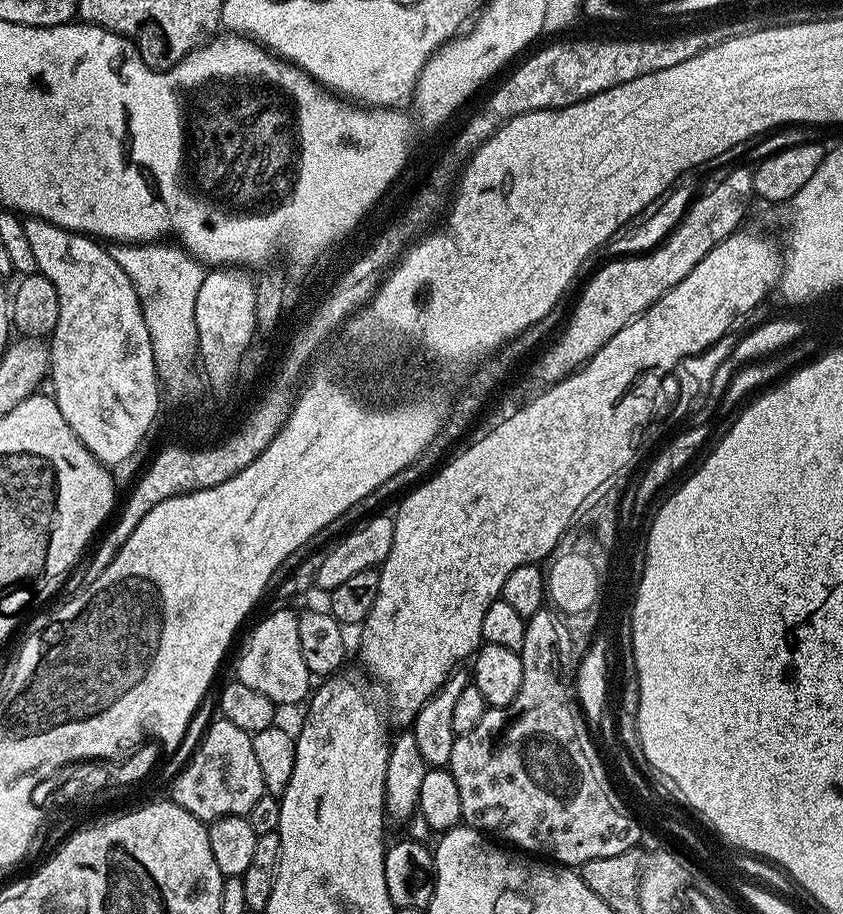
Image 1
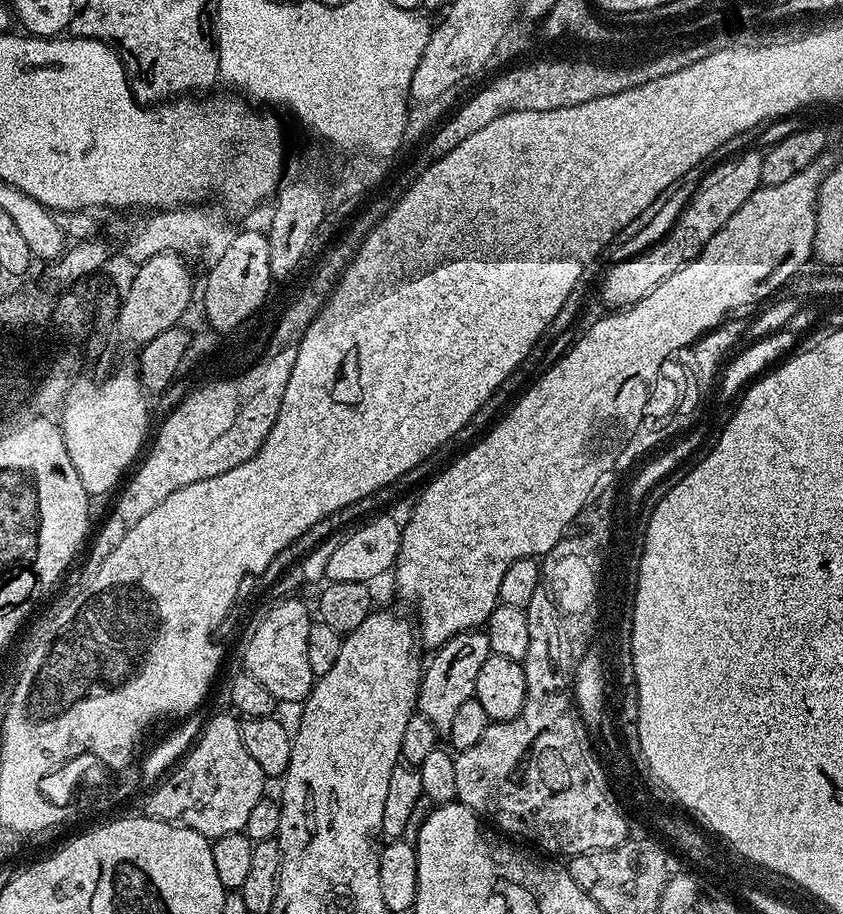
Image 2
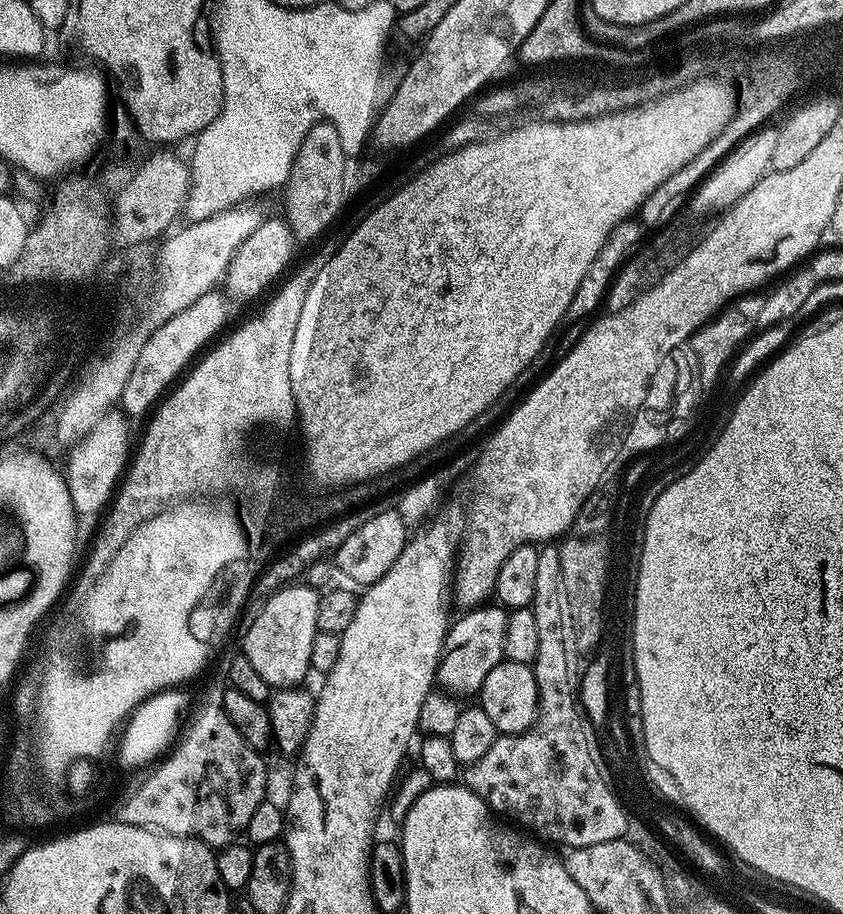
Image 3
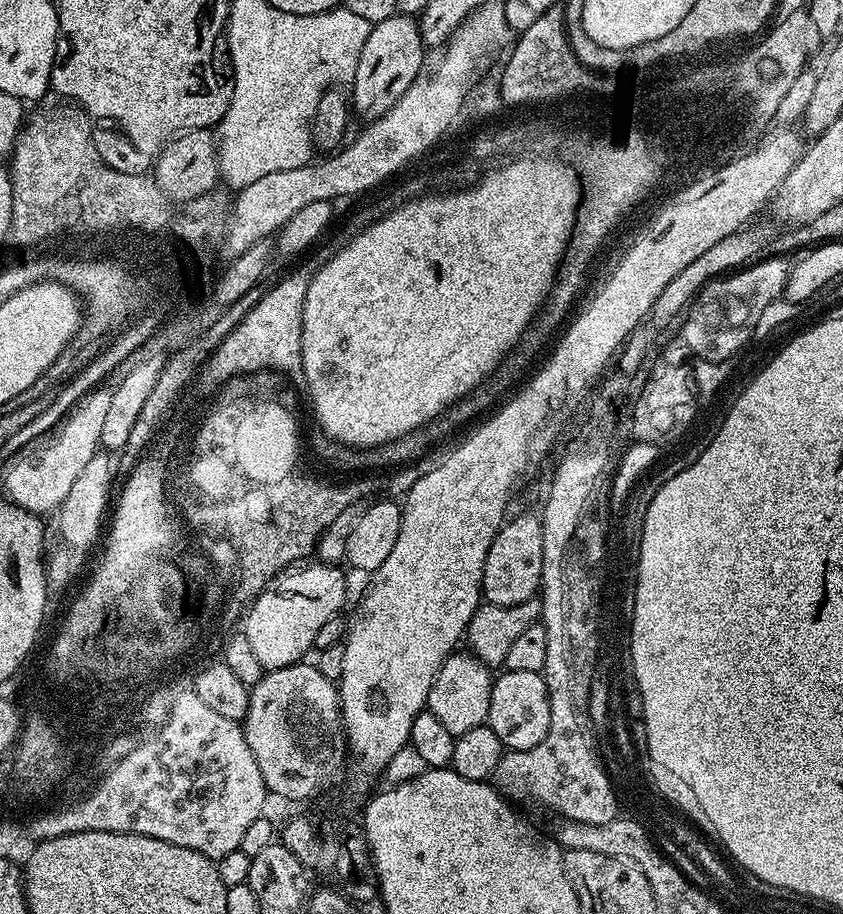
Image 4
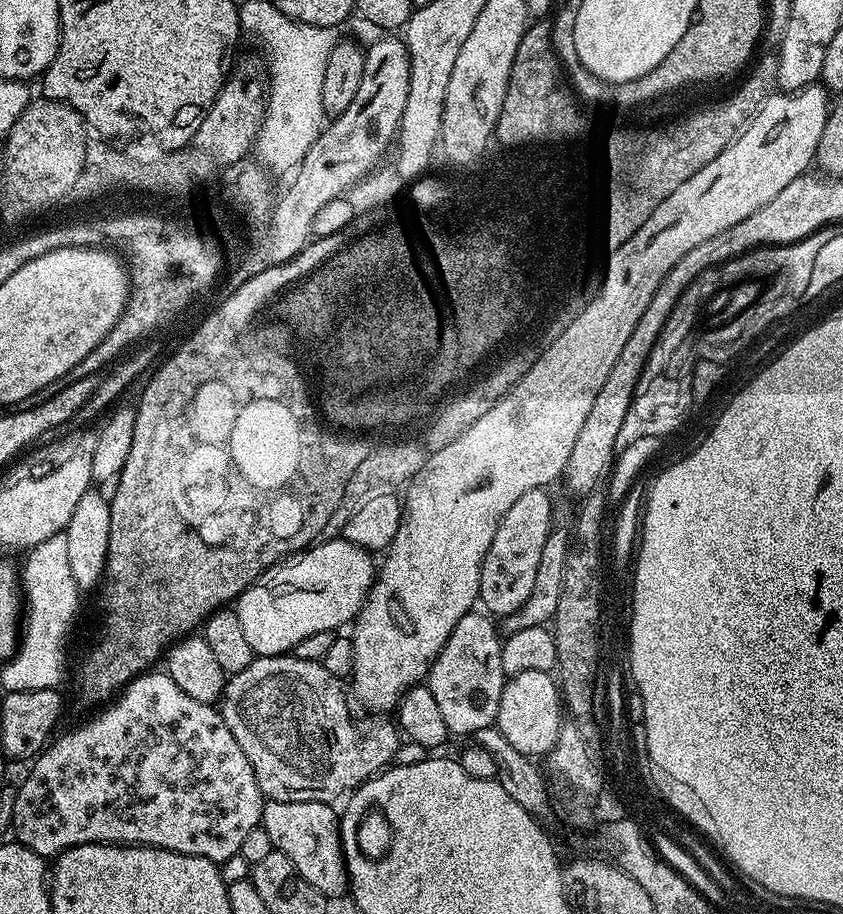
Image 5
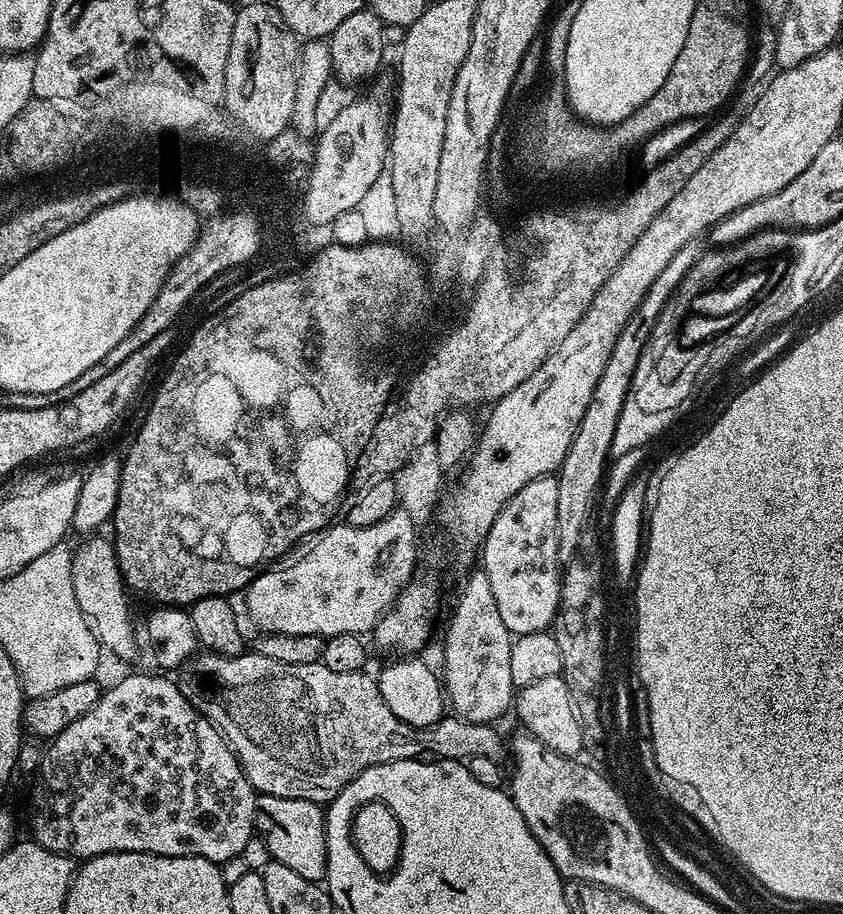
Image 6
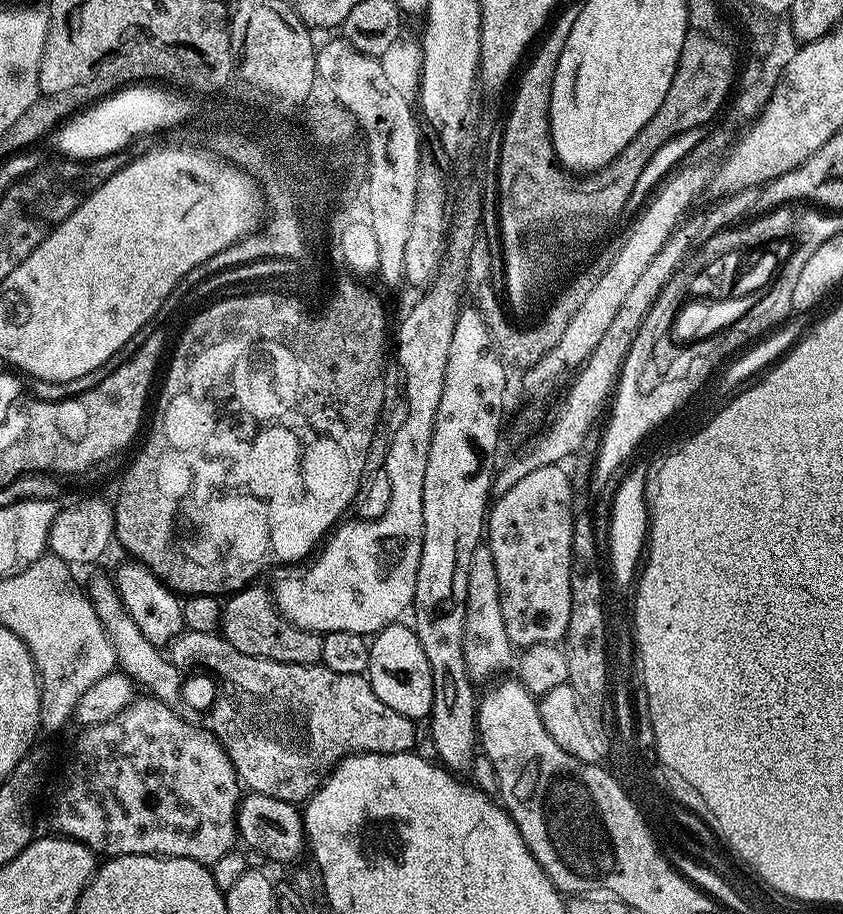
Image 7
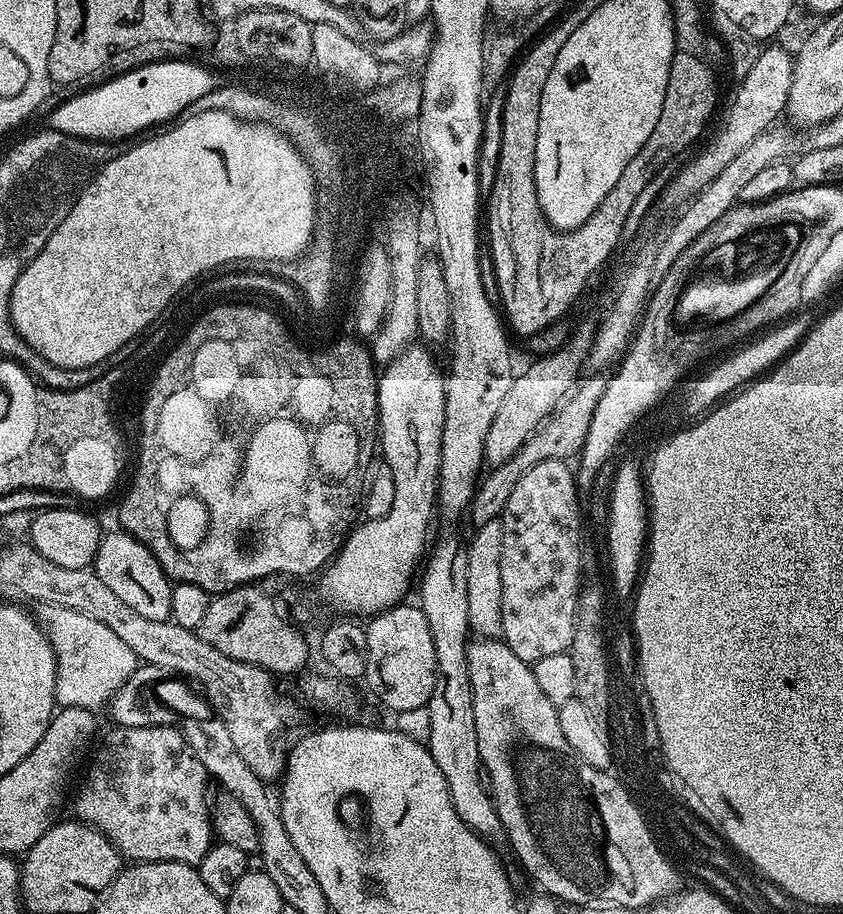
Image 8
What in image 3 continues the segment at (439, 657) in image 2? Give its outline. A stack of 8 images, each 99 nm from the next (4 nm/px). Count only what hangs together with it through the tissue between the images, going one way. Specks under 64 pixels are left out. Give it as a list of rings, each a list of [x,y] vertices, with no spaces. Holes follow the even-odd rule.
[[[477,606],[465,611],[451,621],[444,639],[444,649],[440,655],[440,665],[436,671],[436,679],[441,689],[464,698],[467,692],[479,693],[482,682],[486,682],[486,674],[494,670],[504,659],[504,643],[506,642],[506,622],[508,612],[503,607],[488,608]]]

